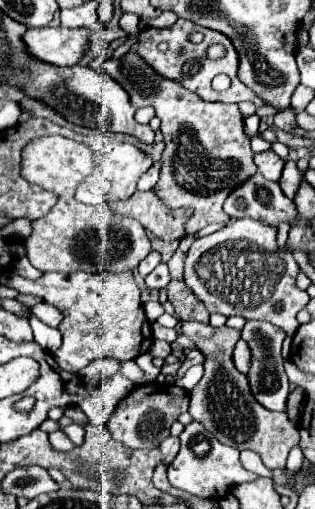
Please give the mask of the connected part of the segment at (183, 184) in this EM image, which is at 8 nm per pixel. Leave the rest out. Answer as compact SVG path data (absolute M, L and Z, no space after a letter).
M132 50L118 60L108 58L102 68L128 92L134 108L152 106L162 120L160 132L164 134L166 148L162 154L160 180L154 188L158 198L172 210L194 210L186 224L188 234L194 234L212 222L228 222L228 214L222 210L224 200L236 186L256 174L254 152L244 134L244 118L240 116L238 106L200 100L182 84L174 84L174 80L152 72L152 66L146 64L146 60L140 60Z

